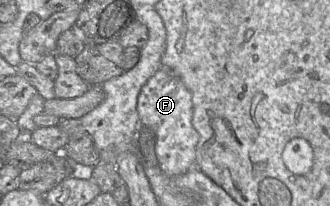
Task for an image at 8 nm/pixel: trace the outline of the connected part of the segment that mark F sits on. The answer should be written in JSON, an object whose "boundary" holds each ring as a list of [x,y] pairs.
{"boundary":[[[161,67],[143,85],[138,95],[139,124],[155,134],[155,153],[158,167],[169,176],[186,173],[195,167],[199,134],[192,124],[193,102],[190,91],[170,69]]]}

